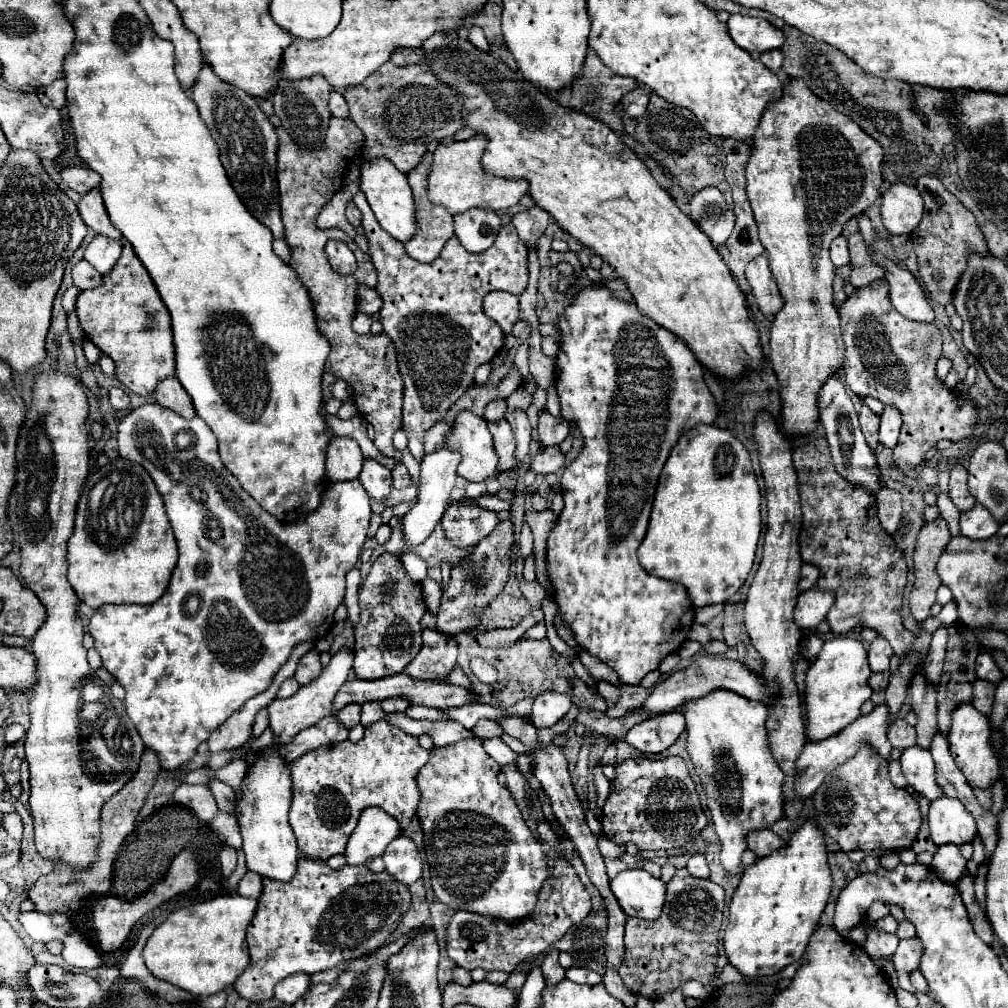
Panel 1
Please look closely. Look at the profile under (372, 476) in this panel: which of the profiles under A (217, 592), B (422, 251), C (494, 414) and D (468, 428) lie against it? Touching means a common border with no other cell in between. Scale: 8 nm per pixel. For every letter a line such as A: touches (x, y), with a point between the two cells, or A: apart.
A: touches (363, 487)
B: apart
C: apart
D: apart

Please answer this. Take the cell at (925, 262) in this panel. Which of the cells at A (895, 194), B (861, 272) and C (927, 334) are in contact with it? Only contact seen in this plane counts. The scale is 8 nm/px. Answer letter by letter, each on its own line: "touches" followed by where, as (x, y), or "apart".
A: touches (923, 209)
B: apart
C: apart

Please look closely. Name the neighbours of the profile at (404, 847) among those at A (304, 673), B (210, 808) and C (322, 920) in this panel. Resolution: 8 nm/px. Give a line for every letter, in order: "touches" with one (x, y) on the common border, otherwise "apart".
A: apart
B: apart
C: touches (395, 878)

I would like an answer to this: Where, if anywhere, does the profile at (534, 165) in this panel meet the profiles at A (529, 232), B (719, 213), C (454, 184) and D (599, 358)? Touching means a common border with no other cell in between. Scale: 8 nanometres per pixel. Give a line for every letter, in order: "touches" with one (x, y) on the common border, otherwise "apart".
A: touches (544, 210)
B: touches (707, 236)
C: touches (496, 175)
D: touches (665, 328)

